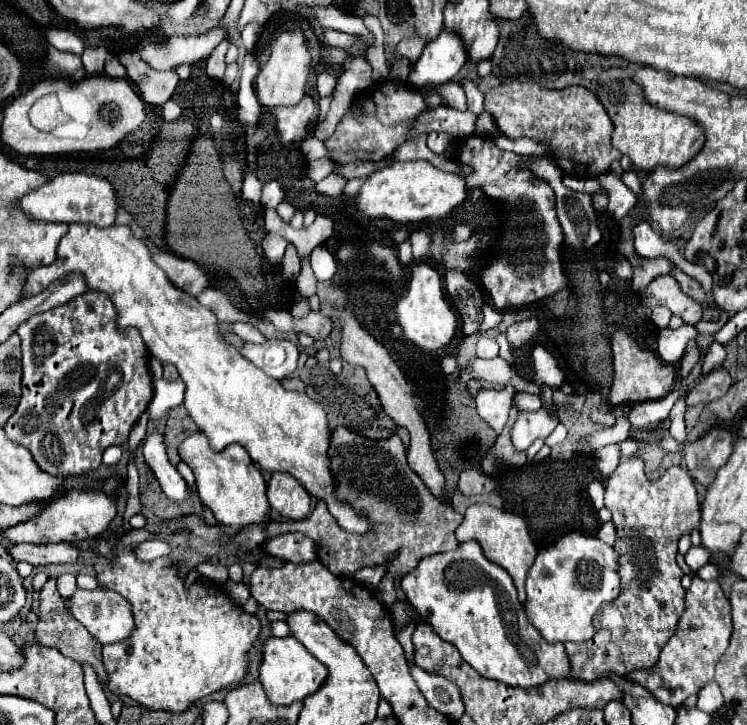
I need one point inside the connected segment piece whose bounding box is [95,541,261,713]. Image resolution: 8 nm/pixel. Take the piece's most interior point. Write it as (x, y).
(188, 643)

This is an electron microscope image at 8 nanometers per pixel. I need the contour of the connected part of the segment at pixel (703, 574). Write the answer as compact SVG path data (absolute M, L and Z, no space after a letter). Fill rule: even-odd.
M709 561L707 565L703 565L699 571L697 571L697 577L705 579L705 581L717 581L721 577L721 565Z

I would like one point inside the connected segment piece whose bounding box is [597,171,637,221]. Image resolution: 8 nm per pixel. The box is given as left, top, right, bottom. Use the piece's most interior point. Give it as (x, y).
(622, 199)

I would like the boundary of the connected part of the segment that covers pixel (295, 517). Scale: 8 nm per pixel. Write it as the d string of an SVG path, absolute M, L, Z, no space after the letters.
M273 473L267 487L267 497L271 509L289 521L301 521L311 511L309 493L289 473Z

